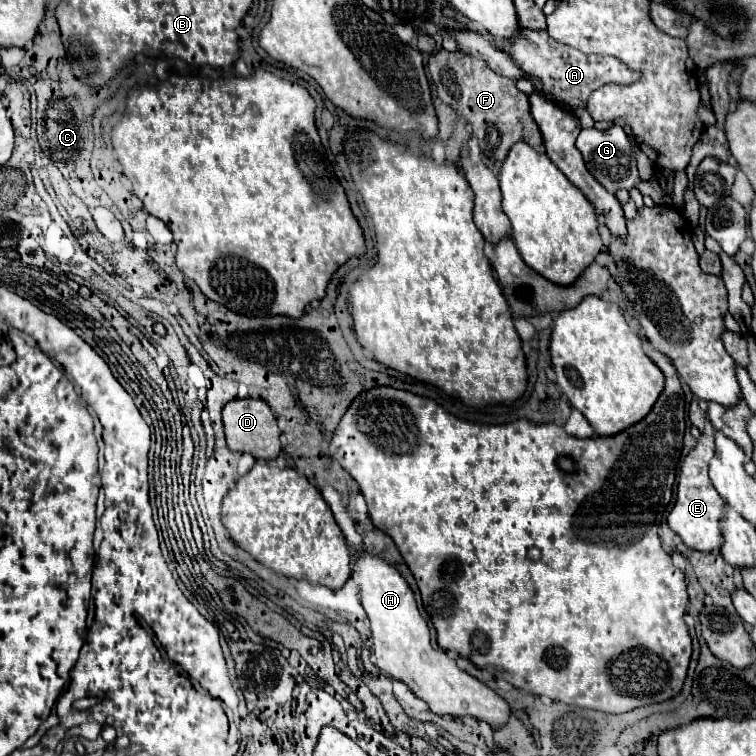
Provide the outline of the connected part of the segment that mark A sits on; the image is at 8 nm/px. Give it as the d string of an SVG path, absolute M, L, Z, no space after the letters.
M524 30L518 38L514 40L506 40L506 44L502 40L496 40L500 48L508 50L508 54L522 66L522 70L526 74L538 76L544 84L544 90L548 94L554 94L556 98L564 100L568 106L572 108L584 108L588 96L608 84L608 82L616 82L616 84L628 84L628 82L636 82L638 74L628 70L628 66L624 66L624 62L620 62L618 58L612 56L596 56L596 54L580 54L578 50L572 50L570 46L564 46L556 40L552 40L546 32L536 32L536 30Z

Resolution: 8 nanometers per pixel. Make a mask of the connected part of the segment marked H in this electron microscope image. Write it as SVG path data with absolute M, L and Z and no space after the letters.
M362 552L354 560L354 580L358 582L362 606L370 618L374 662L378 668L382 668L390 678L404 682L434 714L470 714L462 718L476 718L488 722L492 728L502 728L508 722L510 706L504 698L460 670L456 660L452 660L444 650L434 650L430 646L426 620L420 616L414 594L396 568L386 564L380 556Z

